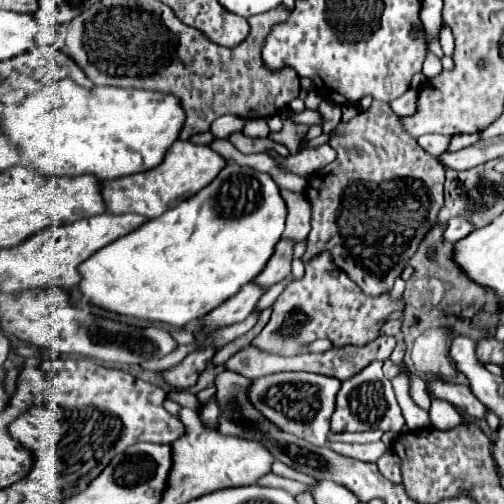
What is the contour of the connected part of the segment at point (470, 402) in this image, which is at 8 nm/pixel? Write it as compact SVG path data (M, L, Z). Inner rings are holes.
M430 381L428 383L428 391L434 393L440 399L450 401L456 409L460 409L462 413L468 413L468 417L472 419L484 419L486 417L486 407L484 403L480 403L474 393L470 391L470 387L466 385L458 385L458 383L444 383L444 381Z

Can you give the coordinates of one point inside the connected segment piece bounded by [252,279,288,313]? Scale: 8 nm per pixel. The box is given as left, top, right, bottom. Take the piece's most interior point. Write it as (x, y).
(270, 296)

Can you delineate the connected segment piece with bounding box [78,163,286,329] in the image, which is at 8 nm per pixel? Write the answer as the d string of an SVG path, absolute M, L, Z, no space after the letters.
M228 163L228 167L224 167L224 171L220 171L204 191L198 191L176 207L170 207L164 215L146 221L130 235L120 237L84 261L78 267L78 289L94 307L180 329L188 321L206 315L236 295L244 283L250 283L264 269L266 261L274 253L274 245L280 241L284 219L286 205L274 179L268 173L254 171L252 167Z

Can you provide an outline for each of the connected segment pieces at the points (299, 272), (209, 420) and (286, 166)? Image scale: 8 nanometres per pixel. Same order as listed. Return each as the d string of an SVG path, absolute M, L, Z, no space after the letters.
M300 243L300 245L296 247L296 253L294 253L294 261L292 261L292 275L290 275L294 281L298 281L298 279L302 279L302 277L304 277L304 264L300 261L302 253L304 253L304 243Z
M212 399L204 409L200 409L200 419L208 425L208 427L216 427L216 421L218 421L218 407L216 407L216 401Z
M320 145L320 147L314 147L314 149L304 149L304 151L298 151L296 155L288 155L288 157L282 157L274 149L266 151L266 153L270 157L274 157L276 163L284 171L290 171L290 173L300 175L300 177L306 177L312 171L318 171L320 167L326 167L328 163L332 163L336 159L336 151L330 145Z

